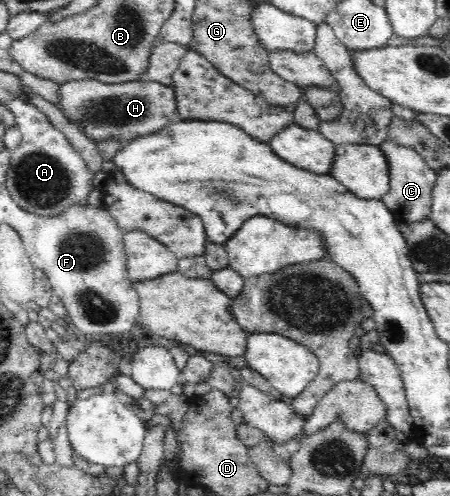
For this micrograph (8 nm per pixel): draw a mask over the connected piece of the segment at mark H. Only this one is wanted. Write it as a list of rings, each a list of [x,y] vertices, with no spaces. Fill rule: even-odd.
[[[82,78],[61,83],[59,88],[61,110],[79,129],[92,140],[119,138],[129,142],[162,130],[177,119],[176,97],[171,86],[144,81],[111,85],[96,78]]]

